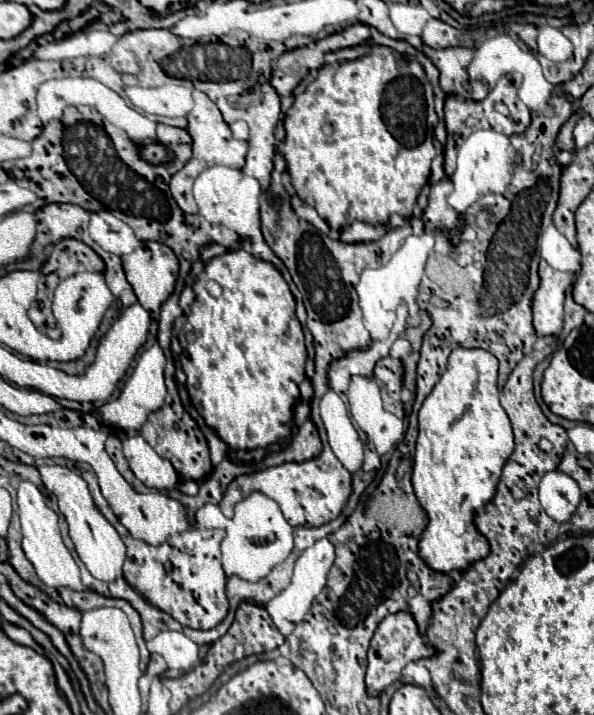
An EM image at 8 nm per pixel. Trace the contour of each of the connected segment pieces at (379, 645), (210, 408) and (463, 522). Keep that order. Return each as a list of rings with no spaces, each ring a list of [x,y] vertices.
[[[395,613],[395,615],[387,615],[373,639],[371,639],[371,647],[369,647],[369,667],[367,667],[367,677],[365,677],[365,683],[367,683],[367,691],[371,695],[377,695],[377,693],[383,693],[385,687],[389,687],[393,681],[397,681],[401,677],[401,669],[411,663],[411,661],[417,661],[421,657],[429,657],[433,655],[433,649],[425,645],[425,637],[417,635],[417,625],[413,621],[413,617],[409,613]]]
[[[237,249],[237,251],[227,251],[221,257],[213,257],[211,261],[205,263],[205,273],[201,273],[193,285],[195,291],[195,303],[191,305],[191,313],[187,315],[187,321],[179,333],[179,343],[183,347],[181,351],[181,365],[187,375],[187,391],[191,397],[191,403],[199,411],[199,415],[205,419],[205,423],[215,429],[215,433],[231,447],[231,449],[257,449],[257,447],[267,447],[269,443],[275,443],[283,437],[287,437],[293,431],[293,405],[299,399],[299,383],[305,379],[305,361],[307,361],[307,351],[305,351],[304,332],[301,323],[295,315],[295,297],[285,283],[283,275],[263,259],[253,257],[251,253]]]
[[[453,349],[445,373],[419,409],[413,489],[429,517],[419,551],[437,571],[463,571],[489,553],[485,537],[473,525],[473,515],[493,499],[501,469],[513,453],[513,429],[499,403],[497,371],[499,361],[493,353]]]

